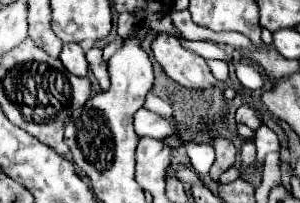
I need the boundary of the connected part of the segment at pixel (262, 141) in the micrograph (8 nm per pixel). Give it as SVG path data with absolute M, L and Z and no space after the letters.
M263 125L263 127L257 131L255 143L257 143L257 165L255 165L255 167L261 167L261 165L263 165L267 153L279 151L279 149L281 149L279 137L277 137L267 125Z

